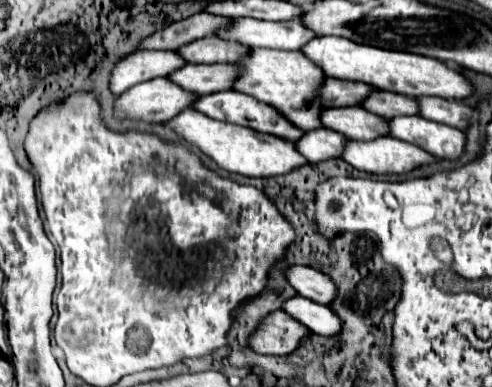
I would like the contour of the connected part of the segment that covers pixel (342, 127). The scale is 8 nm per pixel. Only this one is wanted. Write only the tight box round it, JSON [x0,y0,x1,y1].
[322,106,388,140]

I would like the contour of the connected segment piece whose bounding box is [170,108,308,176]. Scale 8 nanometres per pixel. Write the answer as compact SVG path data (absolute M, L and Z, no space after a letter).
M184 110L176 118L170 120L170 128L176 130L186 142L198 146L204 154L208 154L220 168L244 176L278 176L294 170L308 162L298 150L296 142L276 138L272 134L260 134L256 130L248 130L244 126L232 126L226 122L216 122L212 118L204 118L204 114L196 114L196 110Z

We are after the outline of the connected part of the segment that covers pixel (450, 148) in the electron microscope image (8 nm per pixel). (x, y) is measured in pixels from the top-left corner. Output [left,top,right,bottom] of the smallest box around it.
[390,116,466,160]

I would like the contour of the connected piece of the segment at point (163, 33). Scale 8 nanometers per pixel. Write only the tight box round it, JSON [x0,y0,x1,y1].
[140,12,226,50]

